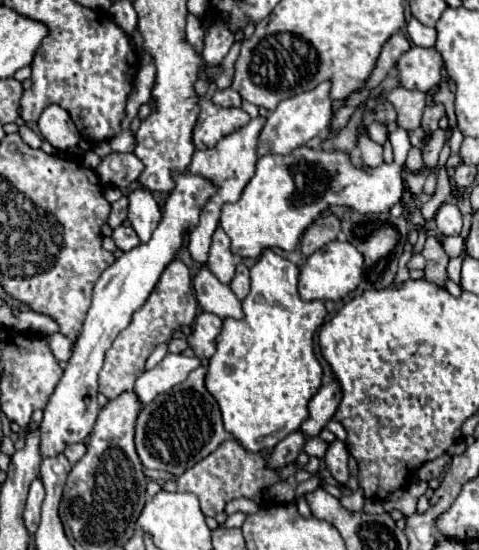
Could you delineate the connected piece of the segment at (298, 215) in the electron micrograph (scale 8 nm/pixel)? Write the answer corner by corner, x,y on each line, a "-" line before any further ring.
308,146
296,148
288,156
268,154
258,158
256,174
244,188
236,204
224,204
220,226
232,240
232,252
242,258
258,258
266,248
294,250
304,234
304,230
330,206
354,208
362,214
382,214
388,212
402,198
402,166
398,164
380,164
378,168
354,166
350,154
342,150
312,150

